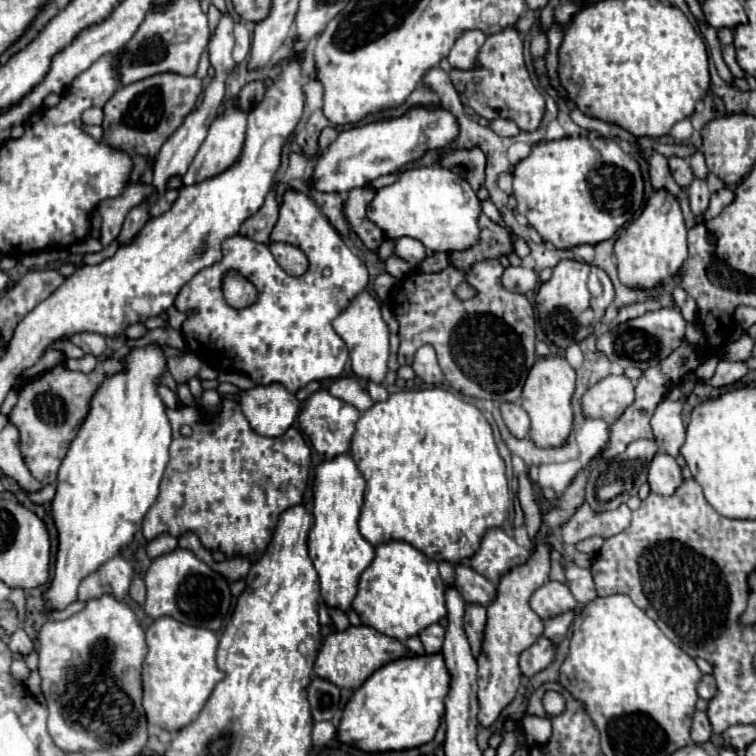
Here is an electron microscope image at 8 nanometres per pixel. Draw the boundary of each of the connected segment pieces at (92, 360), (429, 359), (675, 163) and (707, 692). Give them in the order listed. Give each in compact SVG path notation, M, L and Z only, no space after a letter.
M84 355L82 359L66 359L66 363L68 363L68 367L70 367L70 369L74 369L74 371L90 373L90 371L96 367L98 359L96 359L94 355Z
M422 345L416 351L414 361L412 361L412 369L428 385L440 385L444 381L444 375L438 367L438 361L436 361L436 351L432 345Z
M672 155L672 157L668 157L668 165L670 165L670 173L672 173L674 181L676 181L680 187L688 187L688 183L694 179L688 161L682 159L682 157L674 157L674 155Z
M704 673L702 675L702 679L700 679L700 683L698 683L698 695L702 697L702 699L712 699L712 695L716 693L716 683L714 683L714 677L712 675L708 675L708 673Z

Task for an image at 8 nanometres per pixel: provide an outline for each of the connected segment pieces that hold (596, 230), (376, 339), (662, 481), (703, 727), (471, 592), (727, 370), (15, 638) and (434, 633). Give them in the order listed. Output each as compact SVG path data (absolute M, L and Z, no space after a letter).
M564 137L558 141L540 141L532 145L530 155L514 165L516 209L556 249L570 249L582 243L596 245L610 239L622 225L630 223L644 199L644 183L638 161L624 153L614 137Z
M362 291L356 295L350 305L332 321L336 333L344 339L348 351L350 351L350 361L352 361L352 371L368 381L382 383L388 371L388 327L380 315L380 303L370 295L368 291Z
M666 453L654 455L654 459L650 461L650 467L648 467L648 483L654 493L672 495L676 491L676 487L680 485L680 479L682 479L680 465L676 463L674 457L670 457Z
M696 711L692 717L692 731L690 737L694 743L706 743L712 735L712 727L708 721L708 715L704 711Z
M458 565L456 567L456 581L454 587L460 591L466 603L482 603L484 607L492 603L496 595L496 585L490 583L486 577L470 569L468 565Z
M720 361L716 373L714 373L712 381L710 381L710 385L714 385L714 387L732 385L732 383L740 381L746 373L748 373L748 365L746 365L746 363L728 363L728 361Z
M20 629L20 631L16 631L16 633L10 637L8 647L10 647L12 653L20 653L22 657L28 657L28 655L34 651L34 641Z
M438 623L428 625L426 629L420 631L418 637L420 637L420 641L422 641L426 653L440 651L440 649L442 649L442 641L444 641L444 627L440 627Z

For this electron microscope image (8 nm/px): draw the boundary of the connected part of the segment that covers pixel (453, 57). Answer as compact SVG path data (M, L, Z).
M466 31L456 41L456 45L452 47L452 51L448 55L450 65L460 71L478 69L480 67L478 53L480 53L480 47L484 45L484 41L486 41L486 35L482 31Z

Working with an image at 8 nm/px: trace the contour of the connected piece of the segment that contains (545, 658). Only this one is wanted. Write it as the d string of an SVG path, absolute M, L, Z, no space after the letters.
M540 637L532 647L528 647L522 655L520 655L520 671L526 677L536 675L538 671L542 671L544 667L548 667L552 663L556 655L556 647L552 647L552 643L546 637Z

